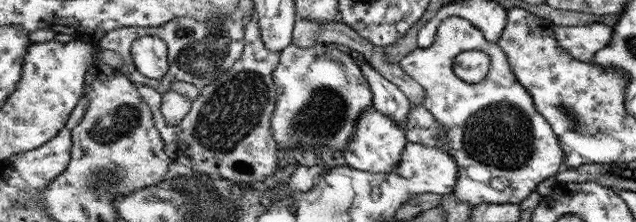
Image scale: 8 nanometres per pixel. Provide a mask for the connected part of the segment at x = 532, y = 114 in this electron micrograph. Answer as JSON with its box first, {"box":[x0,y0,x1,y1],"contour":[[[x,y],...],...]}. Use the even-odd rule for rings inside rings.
{"box":[399,17,564,205],"contour":[[[460,17],[446,18],[437,30],[433,45],[413,50],[399,65],[424,88],[425,95],[421,104],[432,113],[435,122],[445,128],[444,151],[449,152],[460,167],[456,190],[452,192],[456,194],[457,200],[477,205],[520,204],[542,181],[555,177],[563,168],[564,153],[558,144],[558,137],[544,115],[536,110],[530,93],[517,82],[505,51],[497,42],[490,42],[469,20]],[[467,50],[483,50],[491,58],[488,74],[480,83],[464,82],[454,74],[455,56]]]}

